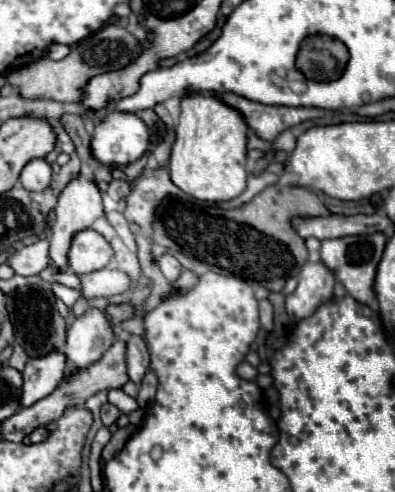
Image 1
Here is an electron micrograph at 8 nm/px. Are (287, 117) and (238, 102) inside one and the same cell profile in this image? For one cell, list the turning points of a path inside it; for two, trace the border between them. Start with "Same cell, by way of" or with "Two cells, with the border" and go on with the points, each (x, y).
Same cell, by way of (269, 110)

